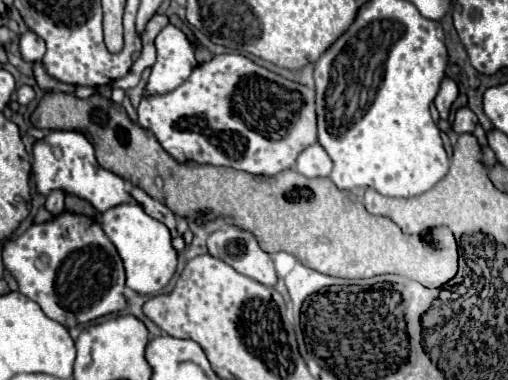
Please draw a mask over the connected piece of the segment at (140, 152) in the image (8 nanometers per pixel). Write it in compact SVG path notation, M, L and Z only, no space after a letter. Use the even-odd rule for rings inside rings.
M46 93L40 99L36 111L32 113L32 125L38 129L50 129L50 131L86 133L86 137L94 145L96 159L104 169L114 171L124 181L130 181L136 187L144 189L152 199L168 205L176 215L192 217L194 213L197 218L197 213L200 212L212 215L212 217L232 217L234 223L240 229L250 231L258 239L260 247L270 255L274 269L276 269L276 277L286 277L296 267L296 263L302 263L320 273L326 273L332 277L344 277L344 279L360 279L360 277L374 277L382 273L396 273L396 275L414 279L422 283L424 287L442 287L446 281L450 281L456 275L458 245L448 227L432 229L432 235L430 235L432 241L426 241L422 235L406 235L400 231L400 227L392 219L370 215L350 191L340 191L328 177L308 179L300 175L298 171L282 171L280 175L266 177L248 175L246 171L236 171L232 167L176 163L176 159L172 159L172 155L168 155L160 147L158 139L150 131L144 131L140 125L128 119L122 105L116 105L114 101L98 93L88 99L78 99L70 93Z

